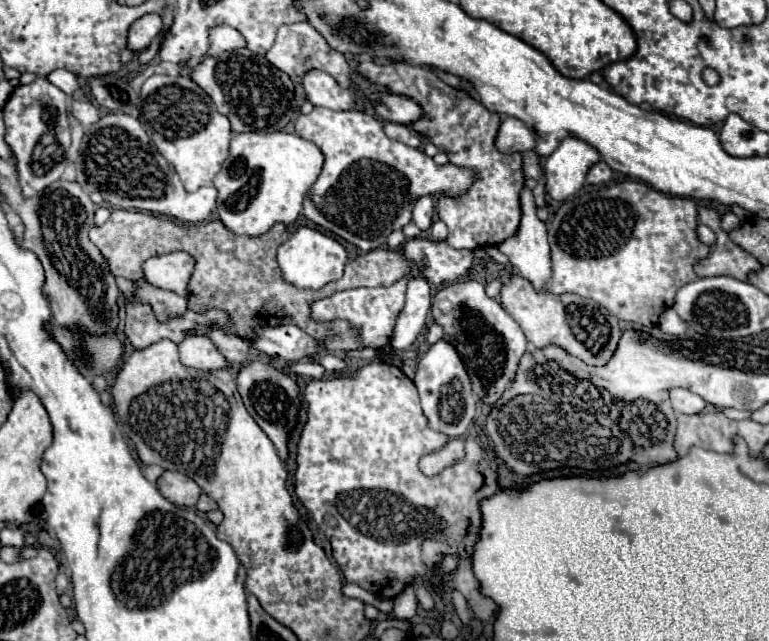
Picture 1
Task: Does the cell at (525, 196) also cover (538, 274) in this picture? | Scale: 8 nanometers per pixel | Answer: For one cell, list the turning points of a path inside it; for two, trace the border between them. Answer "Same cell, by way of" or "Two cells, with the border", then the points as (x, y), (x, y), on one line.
Same cell, by way of (531, 218), (532, 246)

